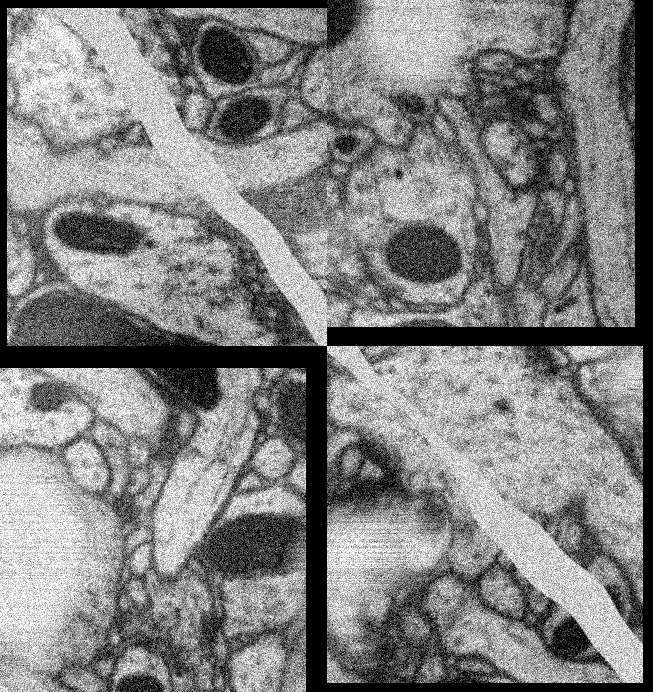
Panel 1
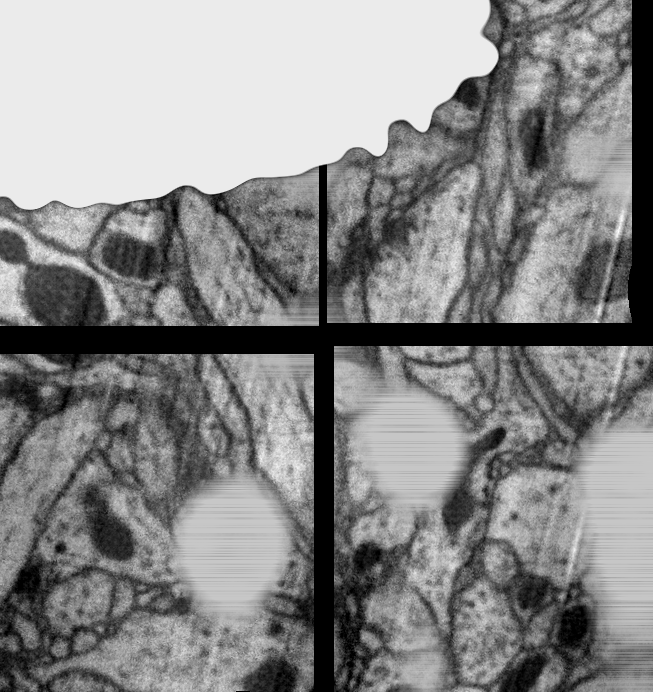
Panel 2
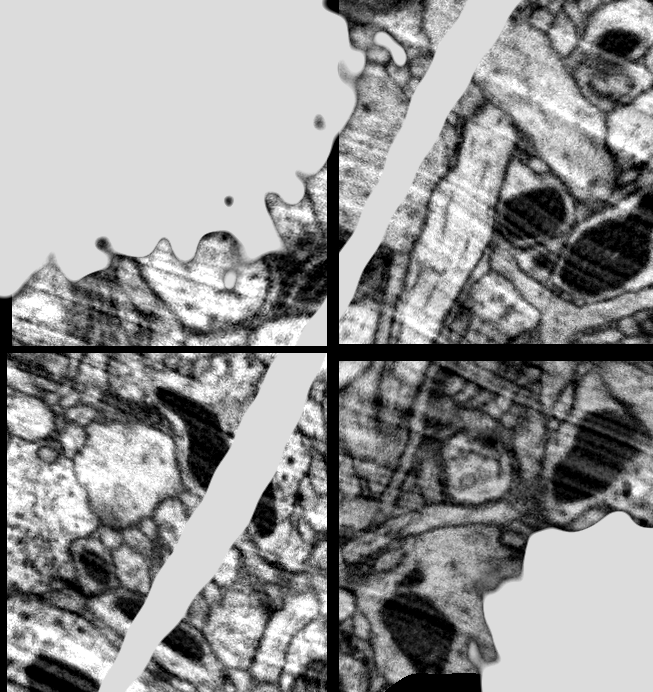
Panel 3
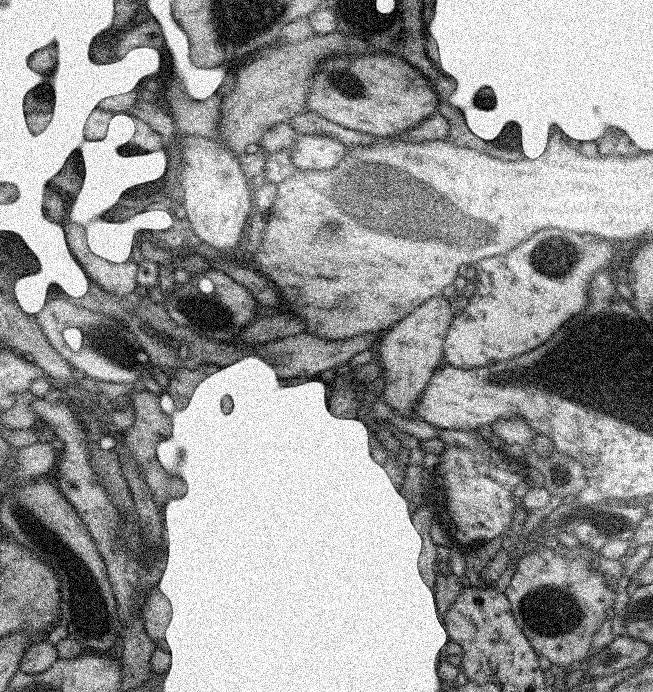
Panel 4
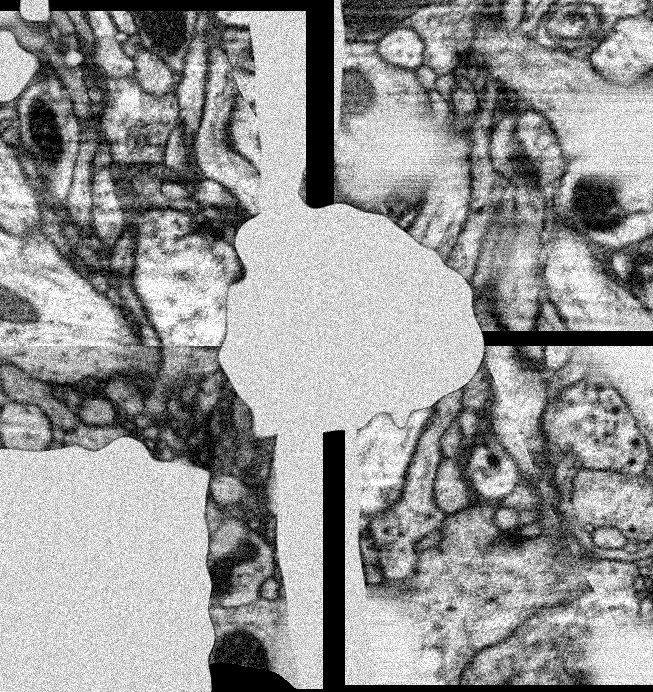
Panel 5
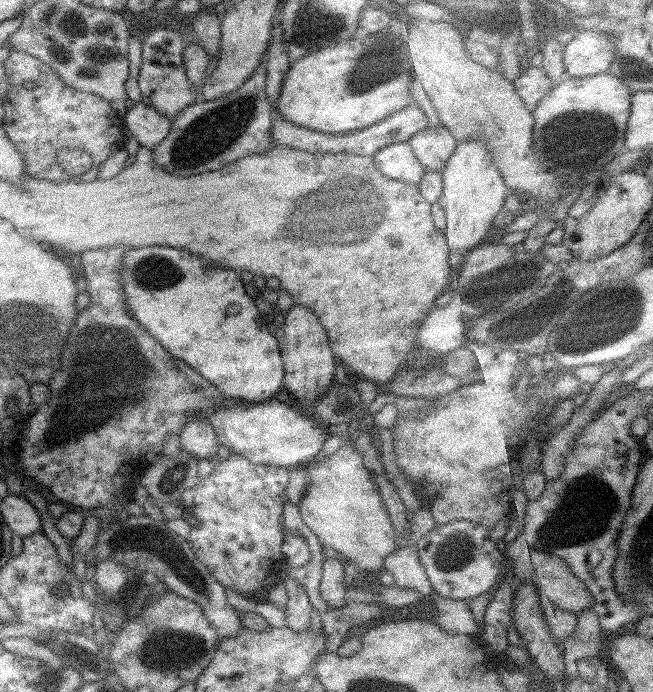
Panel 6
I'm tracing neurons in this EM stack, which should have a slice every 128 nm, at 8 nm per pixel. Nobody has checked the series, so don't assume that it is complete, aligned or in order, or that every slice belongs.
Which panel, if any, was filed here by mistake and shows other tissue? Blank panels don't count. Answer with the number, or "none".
none

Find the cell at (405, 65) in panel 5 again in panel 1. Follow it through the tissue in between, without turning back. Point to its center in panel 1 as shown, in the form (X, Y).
(84, 462)

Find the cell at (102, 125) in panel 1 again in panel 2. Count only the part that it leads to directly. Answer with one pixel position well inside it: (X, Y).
(575, 49)

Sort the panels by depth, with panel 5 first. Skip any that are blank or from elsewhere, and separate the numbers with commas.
5, 2, 3, 6, 4, 1

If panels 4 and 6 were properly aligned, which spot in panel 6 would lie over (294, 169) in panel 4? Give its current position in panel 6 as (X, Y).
(416, 178)

